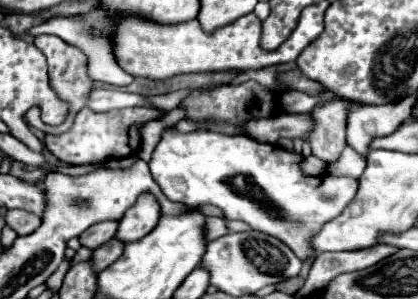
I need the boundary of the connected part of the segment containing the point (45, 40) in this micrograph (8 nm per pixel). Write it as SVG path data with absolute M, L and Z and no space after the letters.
M39 35L35 37L35 47L47 57L47 63L49 63L49 81L51 81L51 89L61 97L61 101L69 103L69 113L65 117L65 121L61 125L45 125L41 121L41 109L33 107L29 113L27 113L27 123L41 129L45 134L58 135L65 133L71 129L73 125L73 117L75 113L79 113L79 109L85 107L85 99L87 95L91 93L93 89L93 81L87 77L87 57L77 49L77 47L71 47L67 45L63 39L55 37L55 35Z

